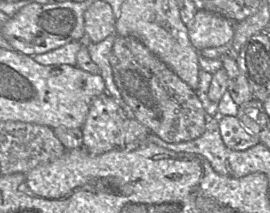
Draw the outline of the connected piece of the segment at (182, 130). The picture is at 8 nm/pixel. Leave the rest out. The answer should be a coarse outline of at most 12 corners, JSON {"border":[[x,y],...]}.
{"border":[[117,35],[114,81],[135,118],[169,143],[198,138],[196,92],[139,39]]}

